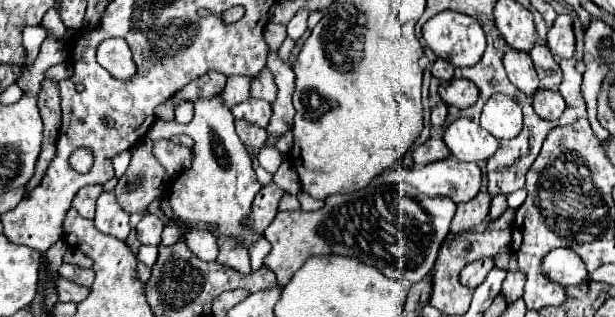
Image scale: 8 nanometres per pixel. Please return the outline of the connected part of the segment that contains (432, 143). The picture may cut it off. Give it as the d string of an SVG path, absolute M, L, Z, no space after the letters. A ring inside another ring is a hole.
M430 137L426 143L414 147L412 157L414 157L416 165L428 165L432 161L440 161L440 159L450 157L450 149L446 147L446 143L442 139Z

